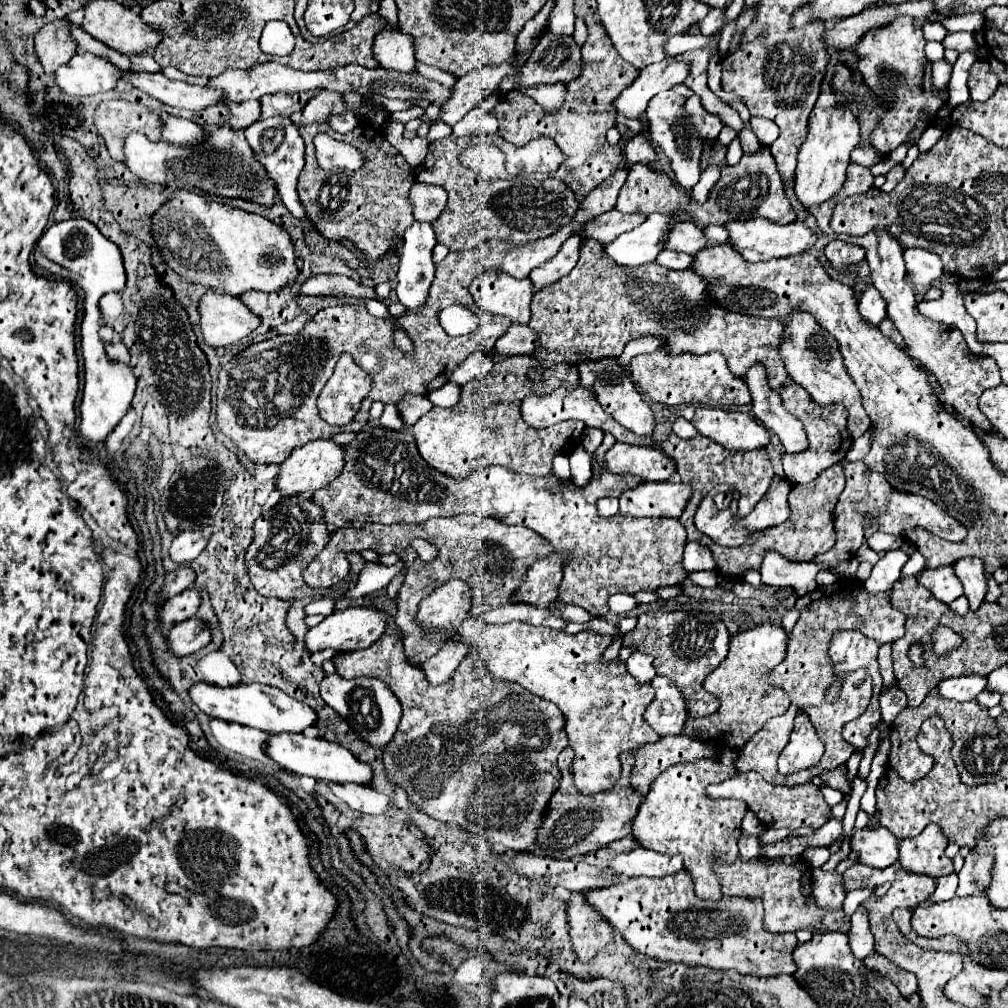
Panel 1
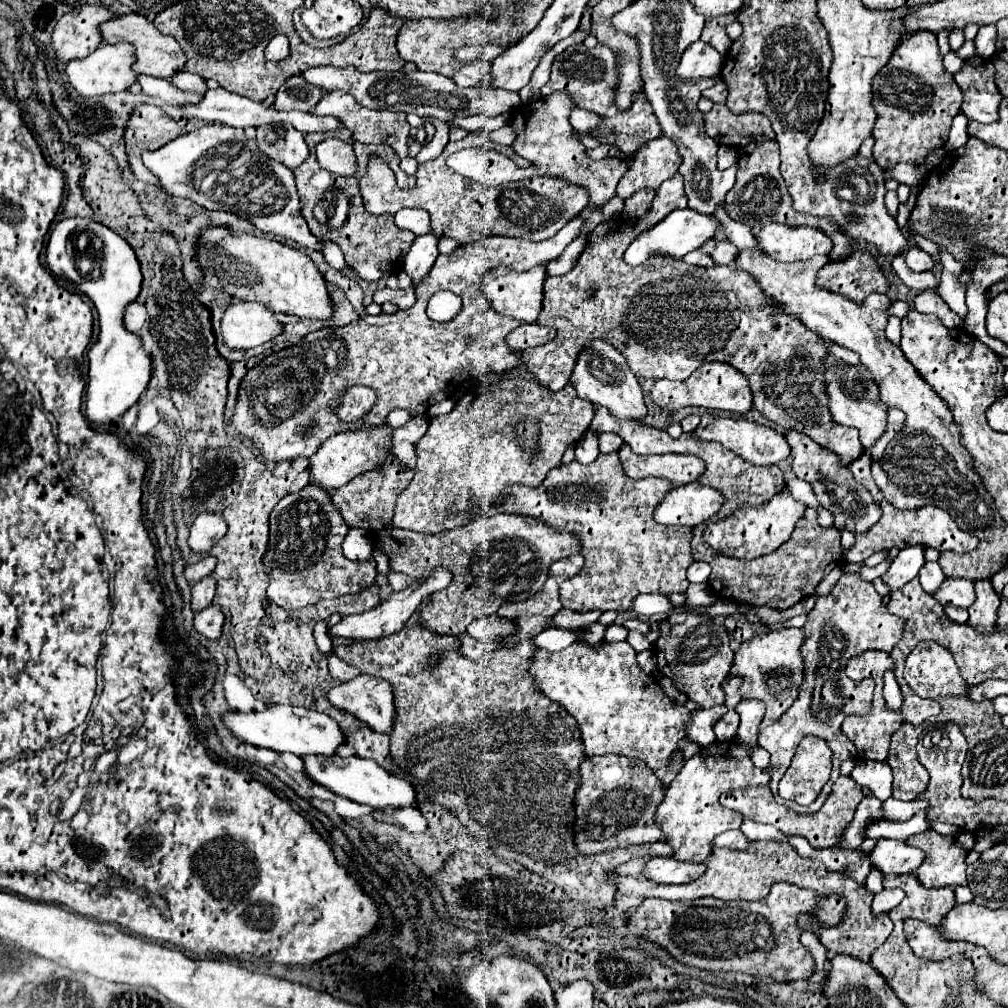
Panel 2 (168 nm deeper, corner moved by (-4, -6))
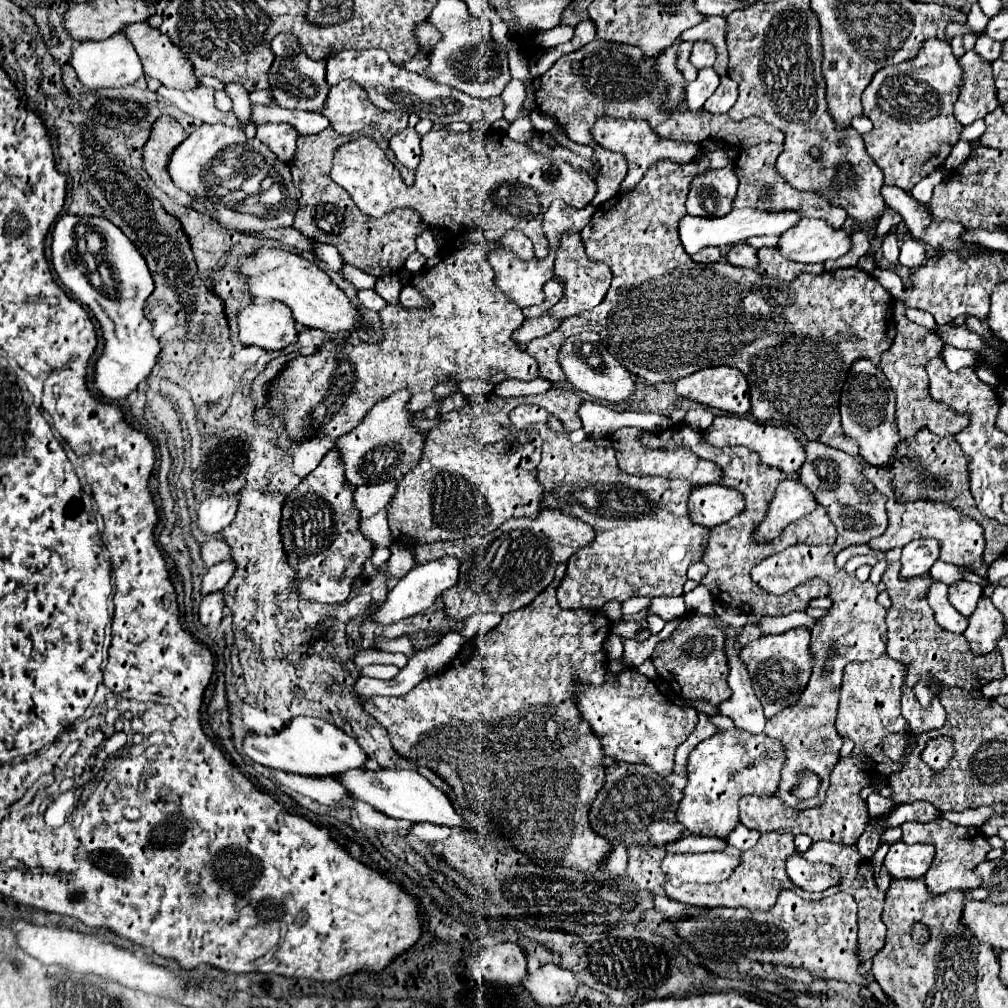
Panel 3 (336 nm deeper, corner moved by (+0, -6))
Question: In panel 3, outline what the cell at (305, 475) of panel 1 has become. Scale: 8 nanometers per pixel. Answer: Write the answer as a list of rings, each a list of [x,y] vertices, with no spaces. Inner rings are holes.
[[[407,390],[395,392],[383,402],[375,404],[367,418],[363,418],[347,436],[341,436],[335,442],[335,450],[339,452],[341,464],[345,468],[345,480],[351,486],[359,484],[381,484],[387,480],[401,480],[409,468],[413,468],[423,450],[423,436],[411,428],[411,412],[405,410]]]

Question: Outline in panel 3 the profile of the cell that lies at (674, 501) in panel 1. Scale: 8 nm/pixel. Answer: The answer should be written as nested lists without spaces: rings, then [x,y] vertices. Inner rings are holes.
[[[709,484],[709,486],[695,486],[691,490],[687,510],[695,524],[713,528],[737,516],[745,508],[743,504],[745,504],[743,496],[739,496],[737,490],[725,488],[721,484]]]

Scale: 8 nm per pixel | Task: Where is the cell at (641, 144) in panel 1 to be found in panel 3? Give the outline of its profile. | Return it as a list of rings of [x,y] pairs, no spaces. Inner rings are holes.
[[[599,118],[597,124],[591,128],[591,136],[597,140],[597,144],[613,152],[623,152],[629,162],[629,172],[625,180],[621,182],[621,192],[629,192],[643,180],[647,168],[659,160],[675,160],[675,162],[691,162],[697,156],[697,146],[689,142],[675,142],[659,138],[645,120],[613,120],[613,118]]]

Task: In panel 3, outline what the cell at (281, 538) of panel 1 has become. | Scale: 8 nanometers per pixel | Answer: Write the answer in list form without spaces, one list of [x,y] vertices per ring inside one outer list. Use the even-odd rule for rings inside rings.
[[[327,452],[321,464],[285,496],[281,510],[281,542],[289,566],[297,572],[295,582],[301,600],[327,604],[347,600],[355,580],[363,572],[363,564],[373,554],[373,546],[359,532],[359,510],[353,504],[351,488],[345,484],[337,452]]]

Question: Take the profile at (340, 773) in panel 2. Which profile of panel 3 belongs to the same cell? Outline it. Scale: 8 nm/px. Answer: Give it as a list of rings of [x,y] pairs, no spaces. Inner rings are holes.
[[[363,770],[363,772],[343,772],[343,776],[333,776],[345,786],[351,798],[371,804],[375,810],[391,818],[403,818],[409,822],[431,822],[443,826],[463,826],[465,820],[453,810],[449,798],[437,790],[429,780],[425,780],[415,770]]]

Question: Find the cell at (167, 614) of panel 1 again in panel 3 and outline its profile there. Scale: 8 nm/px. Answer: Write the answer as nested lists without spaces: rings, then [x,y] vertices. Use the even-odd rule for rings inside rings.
[[[225,560],[225,562],[211,566],[207,570],[207,576],[203,576],[201,594],[205,596],[205,594],[211,594],[211,592],[219,592],[229,582],[229,578],[233,576],[233,570],[235,570],[235,564],[231,560]]]

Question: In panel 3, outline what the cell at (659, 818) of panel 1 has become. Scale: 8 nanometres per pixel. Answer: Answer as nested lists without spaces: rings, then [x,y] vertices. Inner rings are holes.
[[[731,728],[725,734],[721,732],[699,742],[687,760],[687,786],[683,788],[683,800],[679,802],[677,812],[679,824],[693,836],[729,836],[739,824],[739,796],[771,796],[777,790],[783,760],[785,756],[779,742],[765,734],[749,734],[739,728]]]

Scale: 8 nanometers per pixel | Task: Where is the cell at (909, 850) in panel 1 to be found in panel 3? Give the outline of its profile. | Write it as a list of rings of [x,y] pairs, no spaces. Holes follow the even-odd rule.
[[[935,820],[935,822],[927,822],[927,824],[905,822],[901,828],[903,828],[903,838],[901,840],[905,844],[923,842],[923,844],[935,846],[935,850],[937,850],[931,868],[923,876],[925,886],[929,888],[931,894],[943,894],[947,890],[971,890],[971,888],[981,886],[981,880],[973,874],[973,868],[977,864],[981,864],[985,860],[985,854],[991,850],[991,846],[987,844],[981,830],[963,828],[963,826],[951,824],[947,820]]]

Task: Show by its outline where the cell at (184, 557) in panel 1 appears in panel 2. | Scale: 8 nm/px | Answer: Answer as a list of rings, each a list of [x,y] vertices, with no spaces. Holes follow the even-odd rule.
[[[201,512],[193,526],[189,536],[189,546],[197,552],[209,552],[217,540],[221,540],[227,532],[227,522],[219,512]]]

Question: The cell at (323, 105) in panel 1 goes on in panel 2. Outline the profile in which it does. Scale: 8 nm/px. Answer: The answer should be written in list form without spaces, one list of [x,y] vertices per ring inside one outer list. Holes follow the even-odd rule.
[[[327,92],[323,94],[323,100],[315,108],[317,116],[335,116],[339,118],[345,128],[353,132],[355,142],[363,144],[388,144],[397,152],[399,158],[405,158],[409,154],[407,146],[407,134],[411,126],[407,124],[407,118],[403,112],[389,112],[389,110],[367,110],[361,104],[355,102],[355,98],[347,92]]]

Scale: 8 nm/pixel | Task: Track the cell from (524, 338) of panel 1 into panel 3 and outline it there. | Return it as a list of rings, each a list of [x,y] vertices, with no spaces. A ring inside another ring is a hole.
[[[567,232],[567,234],[561,236],[561,246],[559,246],[559,252],[557,252],[557,258],[555,258],[555,276],[565,282],[565,292],[563,292],[561,300],[547,314],[543,314],[539,318],[533,318],[533,320],[527,318],[521,324],[521,328],[515,330],[515,336],[511,336],[515,340],[515,344],[525,346],[525,344],[529,344],[535,338],[543,338],[543,336],[551,334],[559,326],[559,322],[563,318],[579,314],[579,312],[589,310],[589,308],[595,308],[605,298],[607,288],[609,288],[611,278],[613,278],[607,264],[587,260],[579,232]]]

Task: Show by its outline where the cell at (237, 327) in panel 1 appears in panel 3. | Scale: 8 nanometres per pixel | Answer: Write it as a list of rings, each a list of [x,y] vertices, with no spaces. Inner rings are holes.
[[[253,302],[245,308],[245,312],[239,312],[237,316],[239,326],[239,340],[245,346],[259,346],[263,350],[281,350],[287,344],[297,342],[297,330],[295,320],[291,318],[291,310],[281,302]]]

